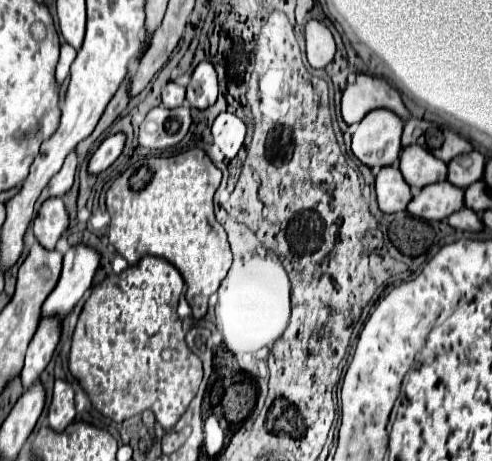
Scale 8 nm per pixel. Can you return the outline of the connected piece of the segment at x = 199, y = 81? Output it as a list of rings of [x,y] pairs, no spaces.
[[[201,61],[187,85],[187,101],[195,109],[207,109],[217,101],[217,71],[209,61]]]

